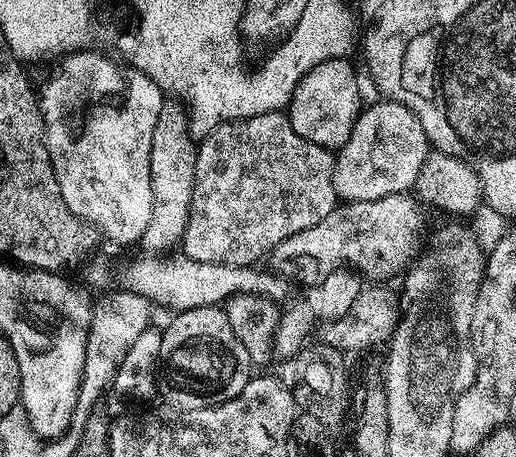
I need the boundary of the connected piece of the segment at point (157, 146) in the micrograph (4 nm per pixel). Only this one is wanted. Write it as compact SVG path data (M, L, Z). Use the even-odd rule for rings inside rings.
M177 97L166 98L155 121L155 133L151 137L151 193L153 212L145 230L144 250L149 253L168 252L169 246L180 244L185 232L189 205L193 196L195 161L198 144L189 131L189 113L184 102Z

